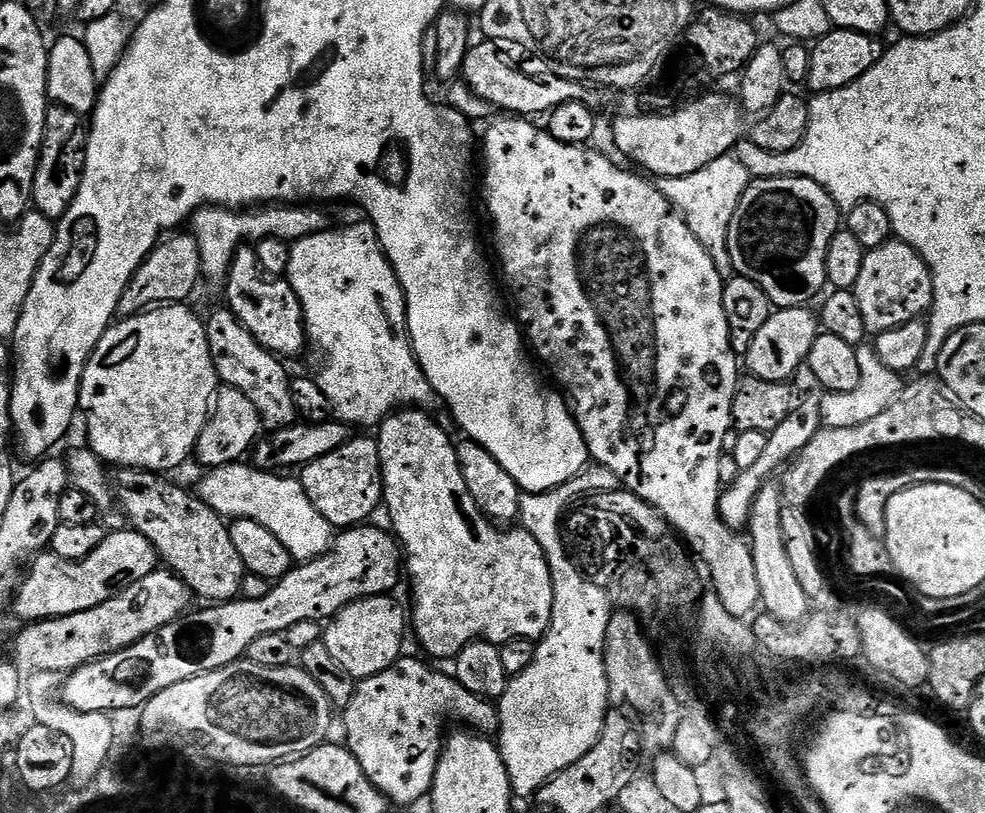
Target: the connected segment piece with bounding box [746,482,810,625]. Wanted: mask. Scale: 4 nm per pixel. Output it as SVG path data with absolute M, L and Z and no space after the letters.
M772 482L765 484L758 494L746 525L746 536L750 541L754 568L758 570L761 605L766 609L767 615L787 624L799 625L801 620L807 620L810 615L810 601L806 590L802 590L802 582L798 582L798 574L794 574L794 565L790 562L790 554L786 550L782 520L786 507L784 494L774 485Z

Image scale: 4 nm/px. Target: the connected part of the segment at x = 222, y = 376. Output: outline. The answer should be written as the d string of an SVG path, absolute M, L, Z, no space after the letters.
M221 306L212 317L207 317L206 338L210 342L210 354L219 383L234 390L242 390L242 394L250 398L254 410L258 410L261 425L269 433L297 423L292 380L284 369L285 361L275 356L273 352L267 352L256 341L254 334L250 334L250 330L246 330L243 322L232 313L231 308Z

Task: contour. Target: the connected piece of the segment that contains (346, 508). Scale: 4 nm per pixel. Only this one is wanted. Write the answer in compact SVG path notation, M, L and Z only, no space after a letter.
M368 434L360 435L364 436L358 437L357 440L356 437L349 438L345 444L338 446L338 450L303 465L298 476L310 502L314 502L314 510L318 510L318 514L322 514L322 518L326 518L326 522L330 522L336 530L354 528L371 521L368 519L375 514L376 507L381 507L384 499L384 471L380 461L380 445L373 437L371 440Z

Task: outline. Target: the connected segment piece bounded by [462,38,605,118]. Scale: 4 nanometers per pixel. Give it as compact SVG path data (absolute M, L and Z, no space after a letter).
M484 38L481 41L481 44L480 41L473 43L466 54L462 80L472 88L474 95L484 99L492 105L493 109L500 110L501 108L504 111L501 113L515 114L520 118L536 118L539 112L551 114L555 108L562 106L562 102L578 102L580 100L589 108L596 110L604 100L605 93L599 87L589 86L579 80L562 78L547 63L526 54L524 48L518 46L518 42L506 42L506 38L498 38L497 40Z

